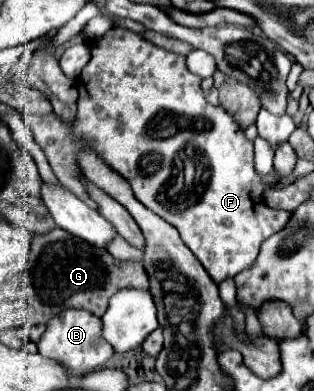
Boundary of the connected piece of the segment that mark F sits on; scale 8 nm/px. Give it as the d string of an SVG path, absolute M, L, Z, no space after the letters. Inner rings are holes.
M110 29L106 35L102 35L100 39L96 39L96 41L92 43L92 59L90 59L88 65L82 69L82 75L80 75L80 79L78 79L78 83L76 83L76 87L78 87L78 121L74 123L74 127L72 127L72 131L70 131L70 133L74 133L74 135L68 135L66 123L62 123L62 121L56 119L54 115L50 115L50 117L22 115L22 119L24 119L26 125L32 129L32 135L34 135L34 139L36 139L36 143L44 149L44 153L46 153L46 157L48 157L48 161L50 161L54 173L56 173L56 177L60 179L60 183L64 183L64 187L66 187L68 191L72 191L76 197L84 199L84 203L96 209L96 203L88 197L88 193L84 191L82 183L80 183L80 179L78 179L78 177L80 177L80 167L76 165L76 141L74 141L74 139L76 139L76 135L78 135L78 137L82 137L82 139L94 143L96 153L98 153L114 171L118 171L120 175L124 175L124 177L130 181L130 185L132 185L132 189L134 189L134 195L136 195L148 209L152 209L156 215L160 215L162 219L166 219L168 223L172 223L172 225L178 229L178 233L180 233L182 241L186 243L186 247L192 249L192 253L198 257L198 261L204 265L204 269L208 271L208 275L210 275L210 277L216 281L216 285L218 285L218 283L222 283L222 281L228 279L228 277L238 275L238 273L244 271L246 267L252 267L252 263L254 263L256 257L258 257L260 243L262 243L264 239L268 239L270 235L282 231L282 227L286 227L286 223L288 223L288 219L291 218L292 213L285 210L272 209L262 202L260 197L262 197L262 191L264 191L264 183L268 183L268 181L278 181L280 177L278 177L274 171L272 171L268 177L262 177L262 175L258 175L258 173L254 171L254 163L252 163L254 149L252 149L252 143L244 137L244 131L240 131L240 127L236 127L236 121L234 121L222 107L212 107L212 105L204 99L202 89L200 89L200 83L202 83L200 77L196 77L196 75L192 75L192 73L188 71L184 57L178 57L176 53L170 53L170 51L164 51L164 49L160 49L160 47L154 47L154 45L152 45L150 41L146 41L140 33L126 31L126 29ZM150 153L156 155L156 163L158 163L156 167L158 167L158 171L154 171L152 175L146 175L146 173L142 171L142 167L140 167L140 161L142 161L144 155L150 155Z

